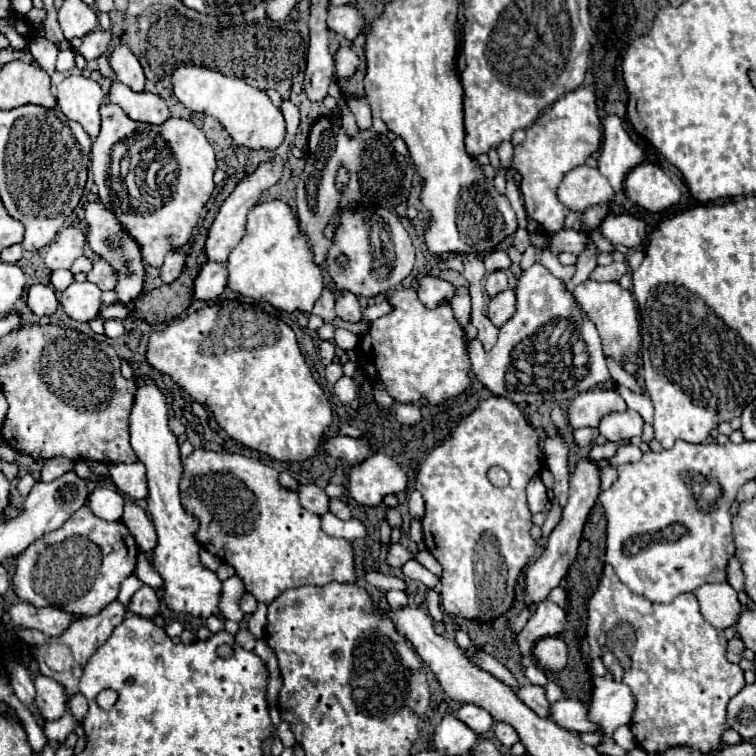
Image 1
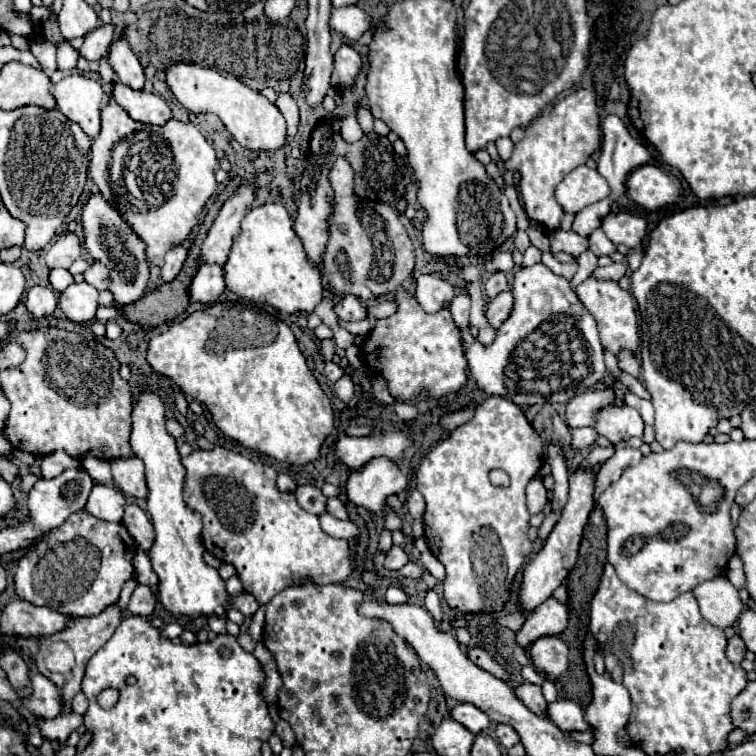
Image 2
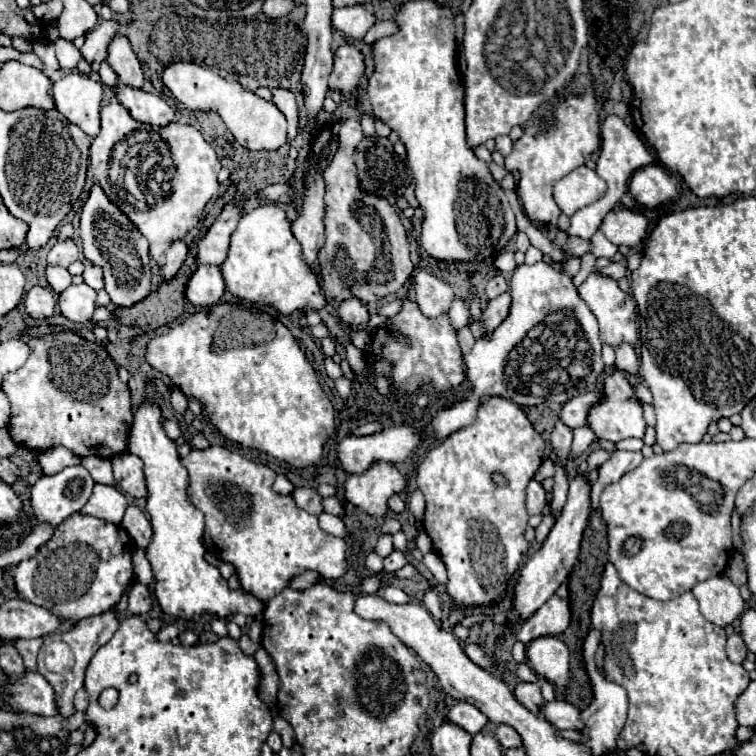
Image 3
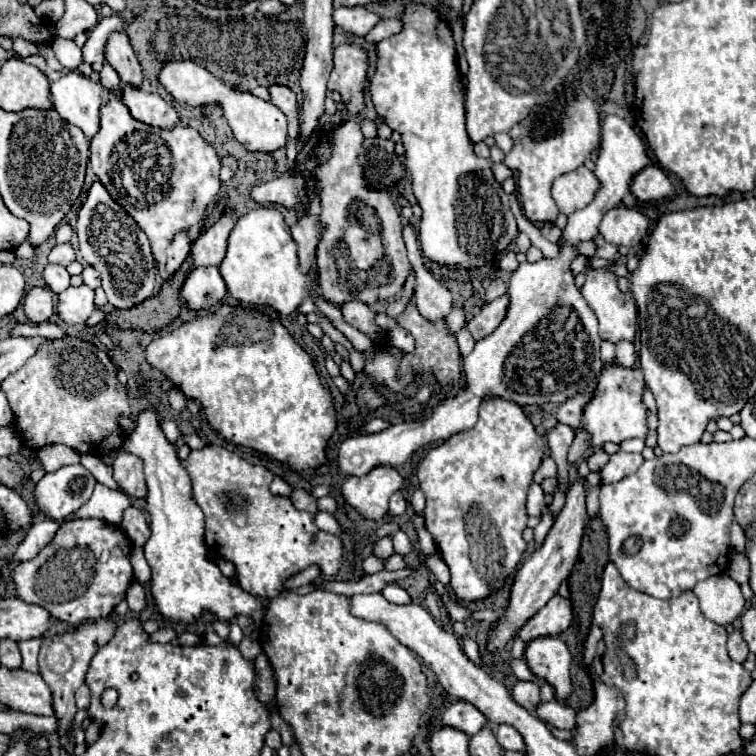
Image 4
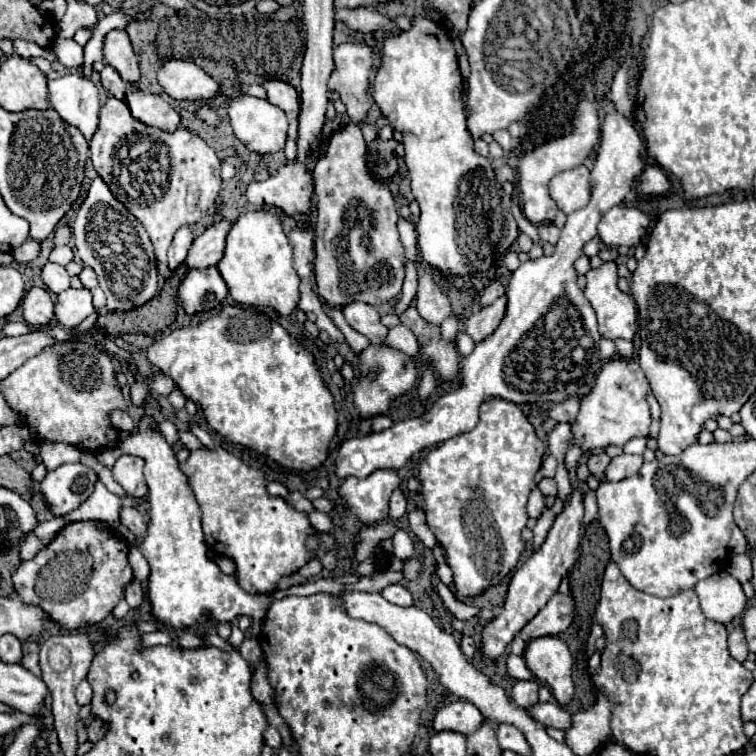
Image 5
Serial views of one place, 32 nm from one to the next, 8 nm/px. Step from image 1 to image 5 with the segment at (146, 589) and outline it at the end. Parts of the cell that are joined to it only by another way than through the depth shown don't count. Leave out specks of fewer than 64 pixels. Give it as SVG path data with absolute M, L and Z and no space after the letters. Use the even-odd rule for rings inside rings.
M132 580L126 590L124 590L124 600L128 602L130 608L138 608L144 602L144 590L142 584L138 580Z

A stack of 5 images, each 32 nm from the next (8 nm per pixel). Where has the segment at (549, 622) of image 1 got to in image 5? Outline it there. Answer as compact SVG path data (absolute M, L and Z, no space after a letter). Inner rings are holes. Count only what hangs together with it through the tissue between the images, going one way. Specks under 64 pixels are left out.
M556 592L548 604L520 630L520 638L524 642L530 642L540 636L556 636L562 634L574 618L574 600L570 596L564 596Z

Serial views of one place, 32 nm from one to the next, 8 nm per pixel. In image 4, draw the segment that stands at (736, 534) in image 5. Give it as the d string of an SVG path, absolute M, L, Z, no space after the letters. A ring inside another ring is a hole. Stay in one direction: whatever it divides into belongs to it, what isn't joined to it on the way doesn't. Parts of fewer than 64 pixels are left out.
M734 520L734 524L732 524L732 548L734 548L736 552L742 552L742 550L744 550L744 544L746 544L746 538L744 538L742 526Z

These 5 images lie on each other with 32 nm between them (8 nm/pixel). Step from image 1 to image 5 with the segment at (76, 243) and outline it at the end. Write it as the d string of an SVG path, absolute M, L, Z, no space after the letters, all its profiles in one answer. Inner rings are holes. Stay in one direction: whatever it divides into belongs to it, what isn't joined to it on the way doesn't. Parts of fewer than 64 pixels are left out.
M56 246L52 252L50 252L50 262L56 262L60 266L66 266L74 260L74 250L70 246Z

